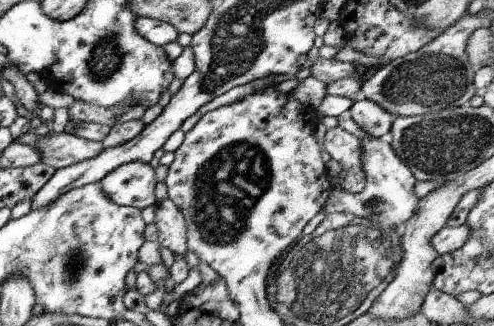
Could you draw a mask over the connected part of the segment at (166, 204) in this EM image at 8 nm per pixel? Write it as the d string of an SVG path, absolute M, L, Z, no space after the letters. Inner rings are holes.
M168 197L153 204L153 224L157 228L156 241L168 248L176 257L186 252L186 226L183 215Z

